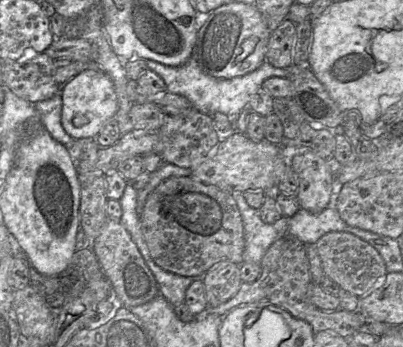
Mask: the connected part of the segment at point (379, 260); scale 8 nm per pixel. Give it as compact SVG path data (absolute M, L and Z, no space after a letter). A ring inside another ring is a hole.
M331 231L320 237L315 245L324 274L342 289L359 298L374 289L387 273L385 262L379 252L371 244L351 233Z

